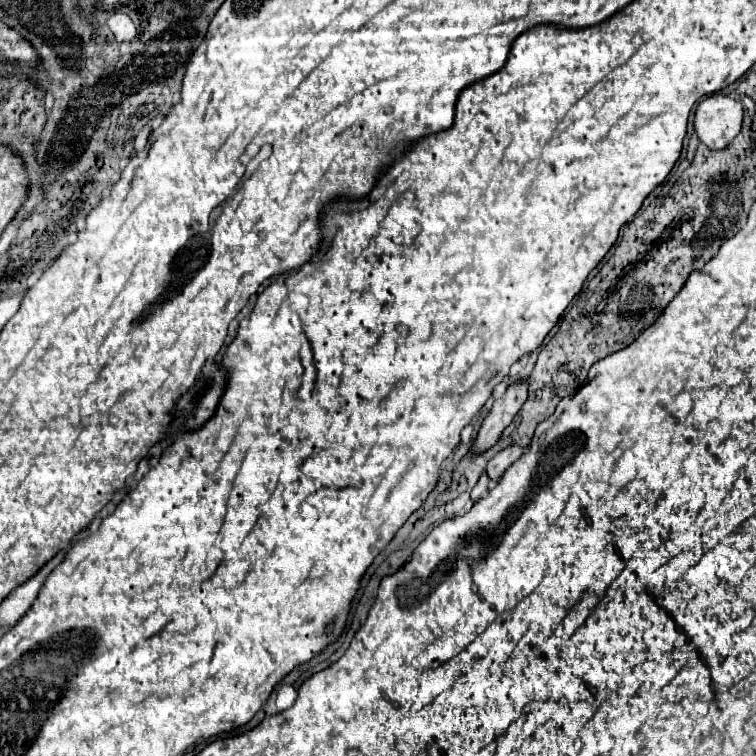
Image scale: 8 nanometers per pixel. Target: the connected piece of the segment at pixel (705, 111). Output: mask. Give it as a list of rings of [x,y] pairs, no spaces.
[[[715,94],[705,98],[695,110],[695,132],[711,150],[723,150],[741,130],[743,106],[739,100]]]

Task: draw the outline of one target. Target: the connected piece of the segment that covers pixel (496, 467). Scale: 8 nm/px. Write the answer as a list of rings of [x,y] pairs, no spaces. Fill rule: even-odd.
[[[511,444],[511,446],[507,446],[505,450],[501,450],[501,452],[499,452],[495,458],[491,458],[489,464],[487,464],[487,474],[489,474],[489,478],[497,482],[497,480],[503,476],[503,472],[505,472],[521,454],[523,454],[523,448],[521,448],[519,444]]]

